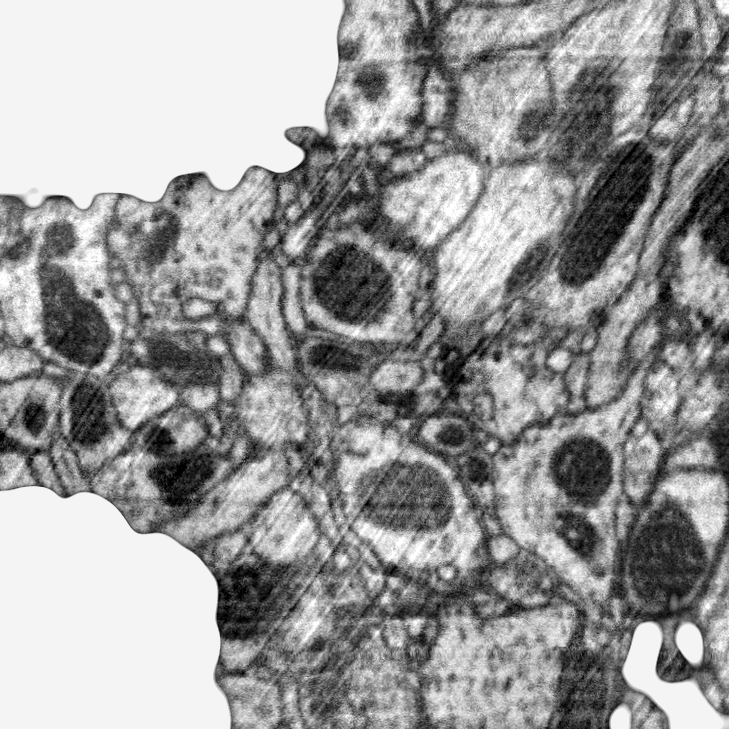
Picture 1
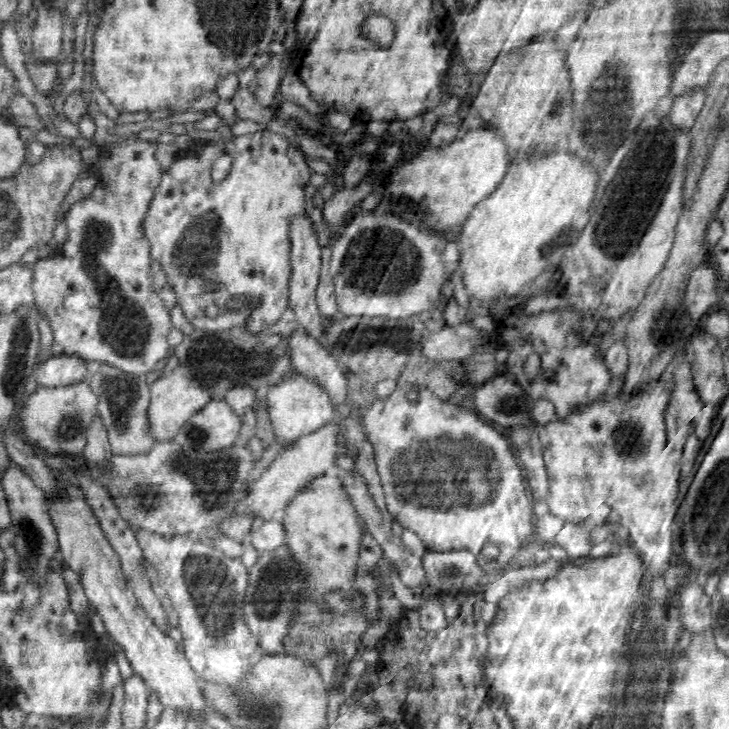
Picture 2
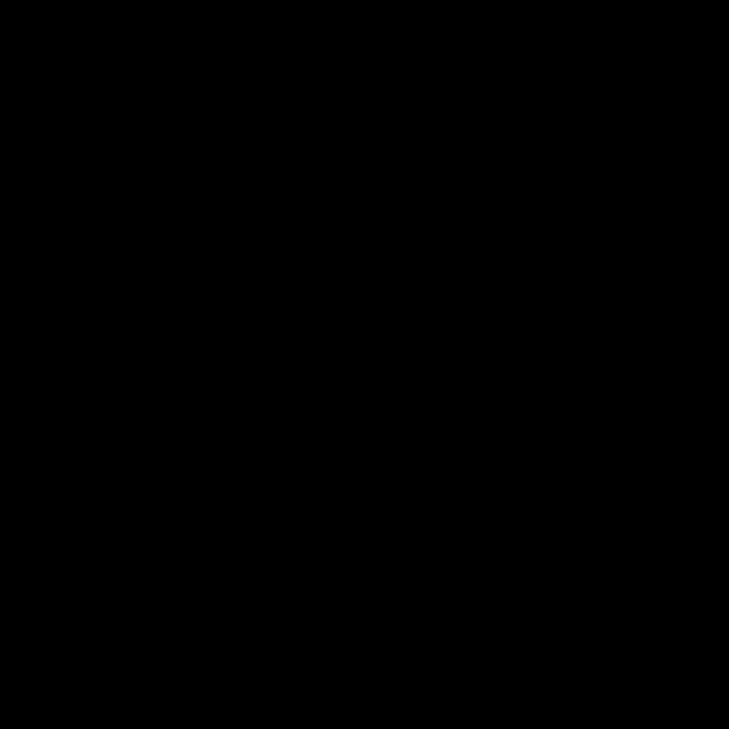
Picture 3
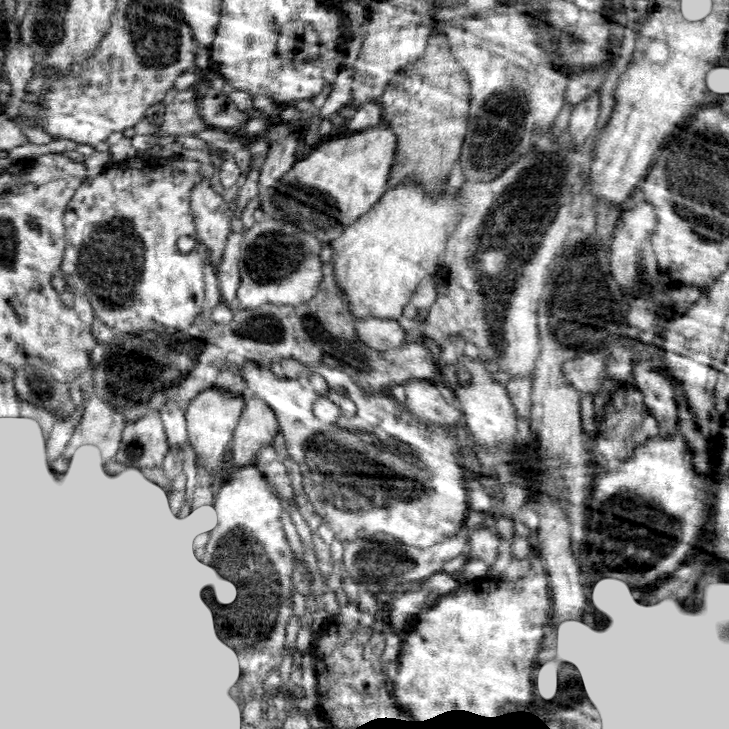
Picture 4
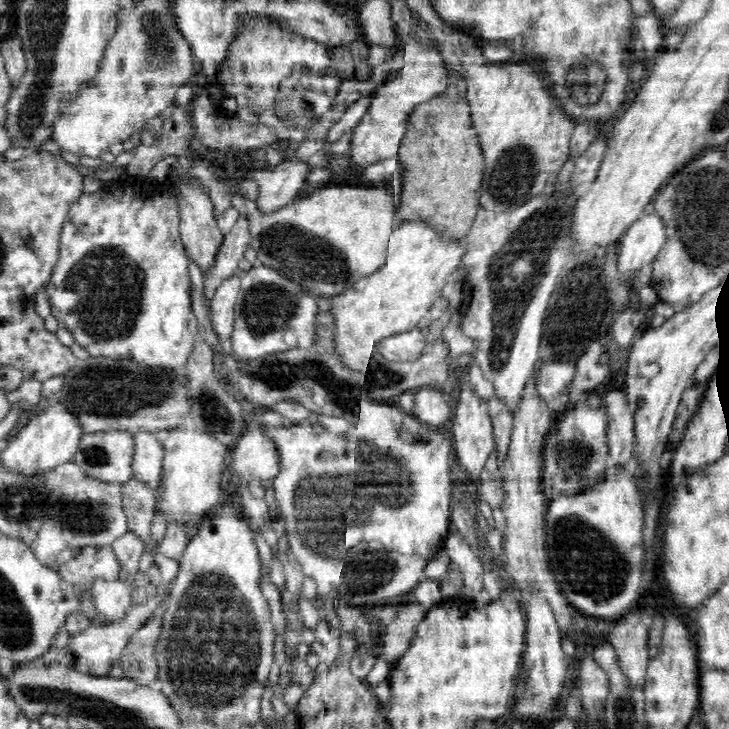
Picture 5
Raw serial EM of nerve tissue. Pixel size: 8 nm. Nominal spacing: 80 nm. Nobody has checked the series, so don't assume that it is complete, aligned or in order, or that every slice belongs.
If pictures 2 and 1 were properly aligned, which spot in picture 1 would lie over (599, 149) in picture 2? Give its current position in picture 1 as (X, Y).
(568, 176)

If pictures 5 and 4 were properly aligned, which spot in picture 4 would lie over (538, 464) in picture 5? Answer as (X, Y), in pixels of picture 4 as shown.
(574, 449)

